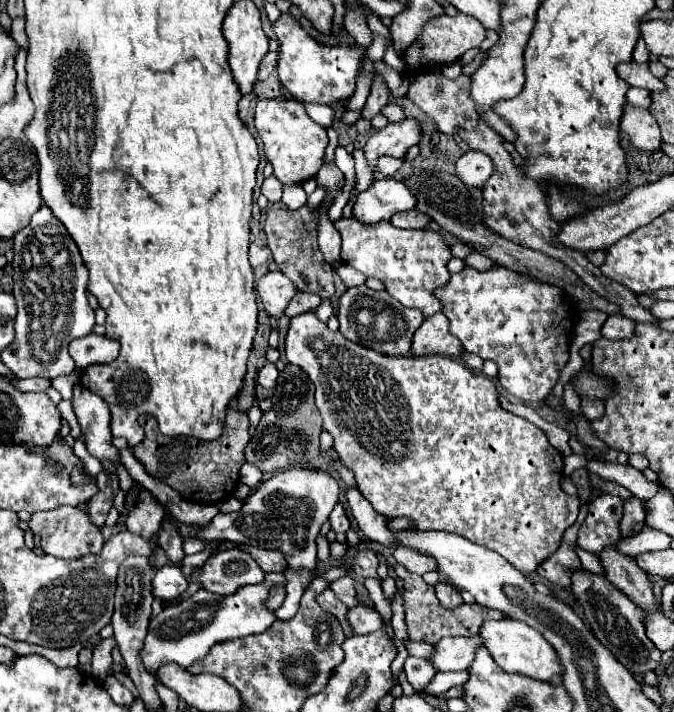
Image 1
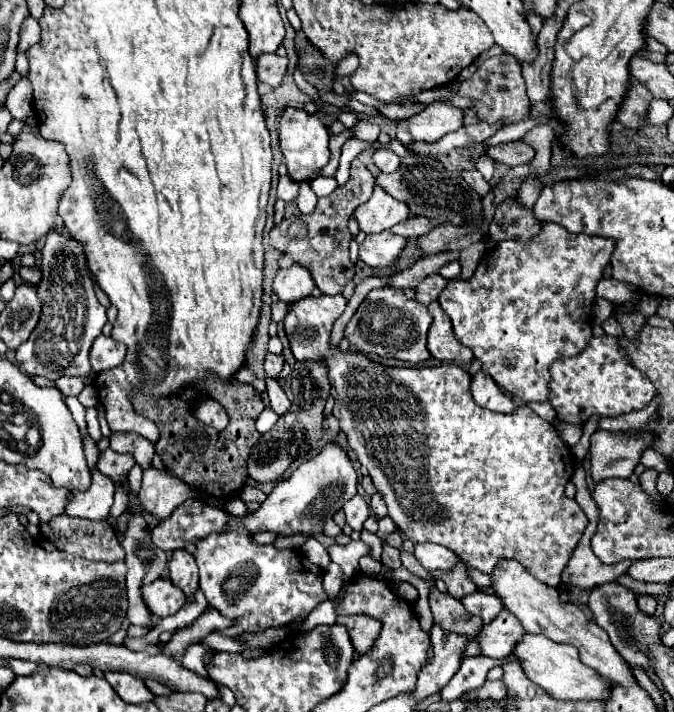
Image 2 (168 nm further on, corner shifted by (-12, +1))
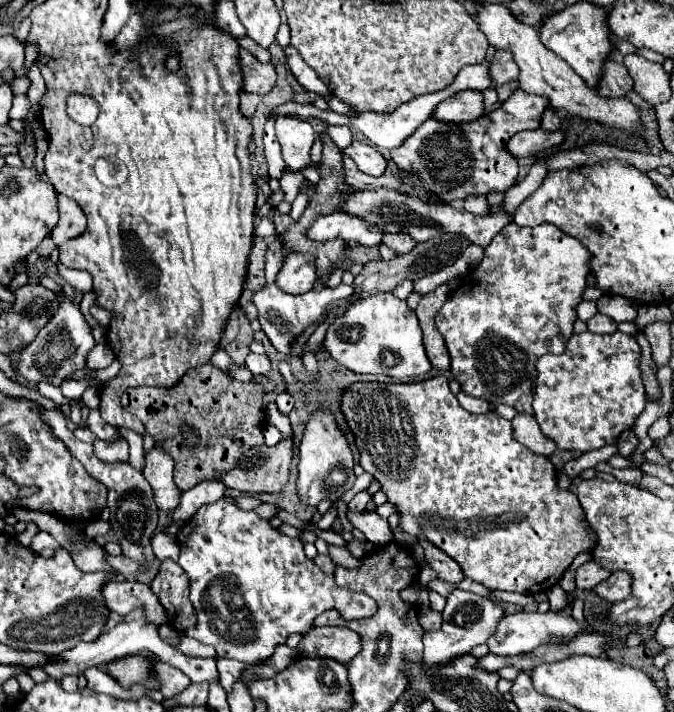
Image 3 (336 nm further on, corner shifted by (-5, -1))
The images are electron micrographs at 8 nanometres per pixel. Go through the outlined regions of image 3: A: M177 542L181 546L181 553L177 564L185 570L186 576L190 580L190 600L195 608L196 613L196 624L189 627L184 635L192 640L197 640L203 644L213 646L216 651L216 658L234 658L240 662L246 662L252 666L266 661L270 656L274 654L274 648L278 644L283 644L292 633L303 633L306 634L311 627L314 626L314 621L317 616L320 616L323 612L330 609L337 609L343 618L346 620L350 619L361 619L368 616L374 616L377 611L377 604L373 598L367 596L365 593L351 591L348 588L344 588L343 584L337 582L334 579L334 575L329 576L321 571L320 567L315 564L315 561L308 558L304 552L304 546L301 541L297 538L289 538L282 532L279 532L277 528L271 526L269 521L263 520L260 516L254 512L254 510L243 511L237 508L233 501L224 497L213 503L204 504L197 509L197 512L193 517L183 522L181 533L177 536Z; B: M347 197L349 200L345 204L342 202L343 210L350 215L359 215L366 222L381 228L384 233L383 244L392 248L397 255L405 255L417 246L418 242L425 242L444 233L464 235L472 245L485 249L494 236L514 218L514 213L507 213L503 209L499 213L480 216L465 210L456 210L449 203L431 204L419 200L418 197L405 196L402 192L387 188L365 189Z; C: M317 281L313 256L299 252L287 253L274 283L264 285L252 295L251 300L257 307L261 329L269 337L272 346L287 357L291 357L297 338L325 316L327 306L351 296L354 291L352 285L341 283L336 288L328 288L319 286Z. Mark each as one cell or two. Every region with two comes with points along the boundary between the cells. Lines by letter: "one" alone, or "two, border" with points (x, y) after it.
A: one
B: two, border (384, 233), (404, 231), (417, 243)
C: two, border (274, 283), (285, 292), (293, 294), (303, 293), (317, 285)

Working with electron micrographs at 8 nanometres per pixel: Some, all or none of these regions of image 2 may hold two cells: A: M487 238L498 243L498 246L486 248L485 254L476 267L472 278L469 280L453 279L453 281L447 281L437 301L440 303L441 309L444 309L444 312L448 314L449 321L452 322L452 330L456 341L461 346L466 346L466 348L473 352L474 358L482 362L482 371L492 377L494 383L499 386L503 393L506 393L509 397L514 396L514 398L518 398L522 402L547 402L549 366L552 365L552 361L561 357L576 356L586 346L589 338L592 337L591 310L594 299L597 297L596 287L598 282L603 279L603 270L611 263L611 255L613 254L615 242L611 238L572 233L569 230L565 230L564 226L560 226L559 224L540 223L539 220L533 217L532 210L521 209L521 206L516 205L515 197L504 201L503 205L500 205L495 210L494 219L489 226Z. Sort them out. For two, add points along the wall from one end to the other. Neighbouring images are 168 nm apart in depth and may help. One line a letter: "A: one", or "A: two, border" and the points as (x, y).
A: two, border (541, 223), (534, 235), (529, 236), (525, 240), (513, 238), (504, 239), (498, 243)

